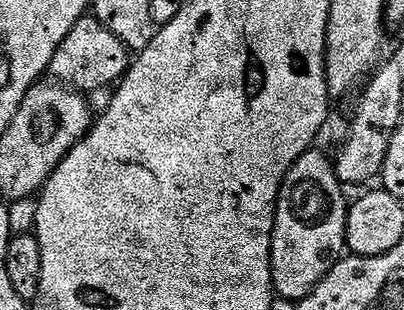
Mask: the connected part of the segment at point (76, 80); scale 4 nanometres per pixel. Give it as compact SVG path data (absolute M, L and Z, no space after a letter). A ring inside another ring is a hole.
M85 16L78 20L78 24L74 24L74 28L70 28L70 36L66 36L66 40L62 40L58 52L54 52L50 74L57 83L77 92L89 92L88 90L100 90L103 86L110 85L109 87L111 87L113 84L119 83L128 73L129 65L130 51L127 46L122 44L122 40L118 40L118 36L114 36L114 32L110 32L110 28L103 26L95 16Z

